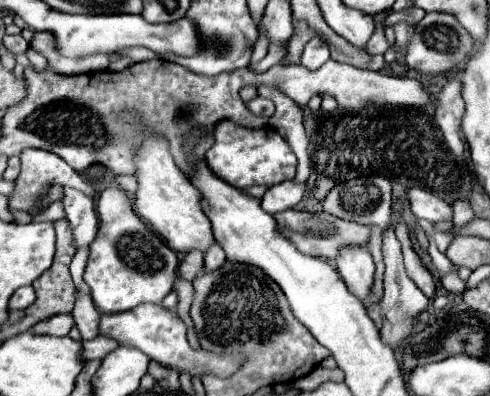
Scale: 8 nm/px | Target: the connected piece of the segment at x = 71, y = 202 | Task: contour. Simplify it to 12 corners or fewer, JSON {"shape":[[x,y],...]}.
{"shape":[[66,186],[62,204],[74,246],[88,246],[98,232],[94,200]]}

